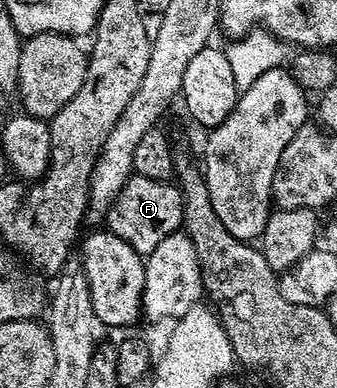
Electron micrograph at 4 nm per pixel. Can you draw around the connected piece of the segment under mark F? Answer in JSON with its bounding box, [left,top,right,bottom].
[104,174,182,256]

